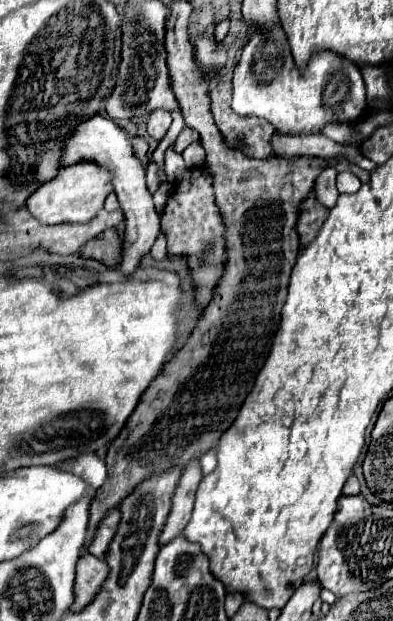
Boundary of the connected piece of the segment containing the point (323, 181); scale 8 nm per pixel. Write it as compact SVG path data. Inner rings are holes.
M327 167L319 177L317 177L317 183L315 183L315 195L319 199L319 203L323 203L325 207L333 207L337 197L339 197L339 191L335 187L335 175L337 171L333 171L331 167Z

